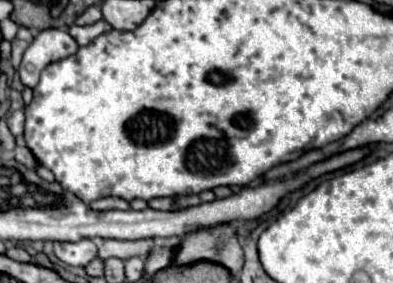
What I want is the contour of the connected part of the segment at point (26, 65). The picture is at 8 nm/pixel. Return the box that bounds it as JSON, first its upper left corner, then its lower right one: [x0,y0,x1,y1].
[19,28,79,88]

